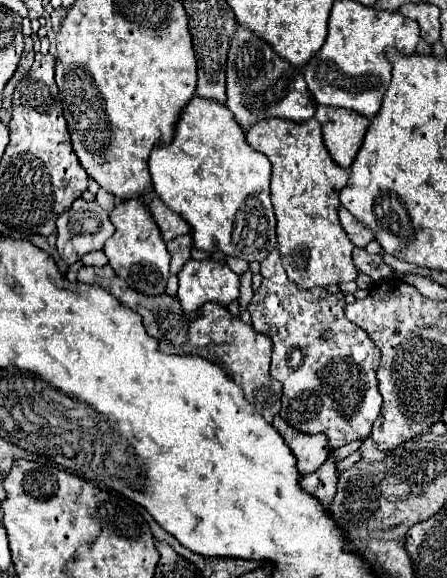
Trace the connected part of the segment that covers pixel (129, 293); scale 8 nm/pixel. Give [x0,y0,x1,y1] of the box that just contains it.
[77,266,281,422]

